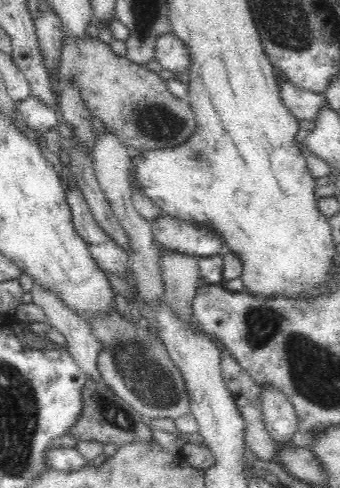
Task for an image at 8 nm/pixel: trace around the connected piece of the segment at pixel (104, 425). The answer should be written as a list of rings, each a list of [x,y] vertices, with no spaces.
[[[90,375],[85,377],[82,392],[81,415],[75,419],[75,423],[65,431],[65,435],[75,441],[97,441],[101,443],[133,443],[135,441],[151,441],[152,435],[147,420],[138,413],[129,403],[120,399],[113,390],[103,381],[93,379]]]

